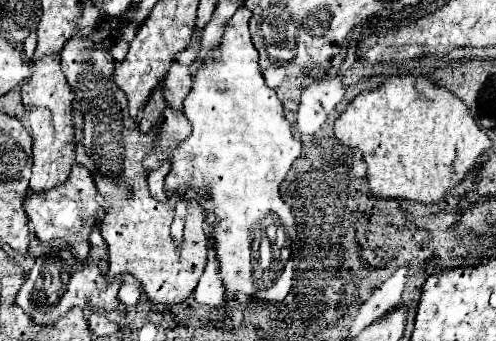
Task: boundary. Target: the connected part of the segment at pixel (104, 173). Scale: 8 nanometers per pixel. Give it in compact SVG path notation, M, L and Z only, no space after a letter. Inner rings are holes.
M113 17L113 19L105 19L101 21L93 33L87 39L79 39L73 37L71 41L67 41L63 53L61 53L61 67L63 73L67 77L67 83L71 85L73 93L75 93L75 107L81 109L83 113L83 145L87 155L93 159L95 163L95 173L93 177L97 179L95 185L99 189L99 193L105 197L107 203L107 213L103 217L101 223L101 235L107 243L107 251L109 251L109 277L121 277L121 275L133 275L139 285L143 287L149 303L155 305L177 305L183 303L197 287L199 277L203 275L205 263L207 263L207 235L203 231L203 221L205 221L205 213L203 207L197 199L189 199L189 217L185 223L185 241L177 253L177 247L173 245L171 233L169 233L169 225L173 221L173 203L177 201L175 197L169 197L167 201L157 201L151 197L149 189L147 189L147 173L141 165L143 157L149 153L151 143L153 143L153 133L141 133L139 125L129 117L127 111L127 99L123 95L123 91L117 89L117 85L111 79L111 73L115 69L113 57L109 53L109 47L113 43L117 43L117 33L121 31L121 27L125 27L129 21L125 21L123 17ZM127 189L133 189L133 195L127 197Z

